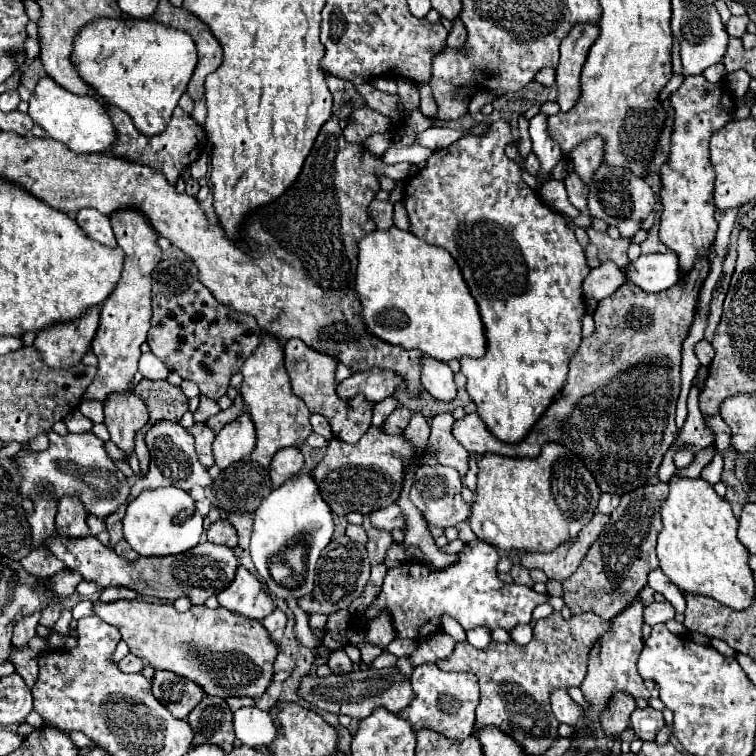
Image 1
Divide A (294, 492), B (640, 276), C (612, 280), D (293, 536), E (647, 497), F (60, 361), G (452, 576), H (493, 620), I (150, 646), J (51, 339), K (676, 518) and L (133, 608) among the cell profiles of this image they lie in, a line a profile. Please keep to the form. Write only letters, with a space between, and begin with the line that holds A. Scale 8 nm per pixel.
A D
B
C
E
F J
G H
I L
K

